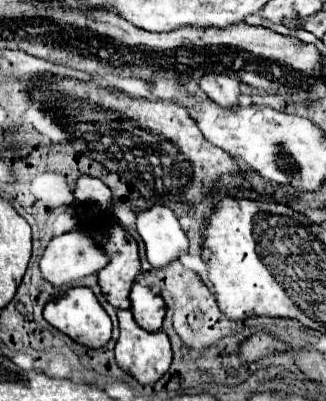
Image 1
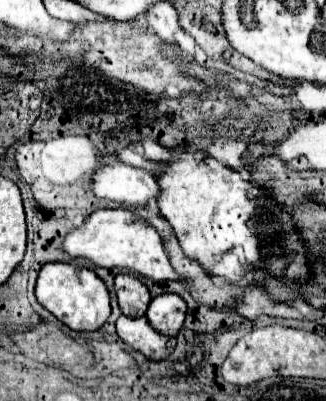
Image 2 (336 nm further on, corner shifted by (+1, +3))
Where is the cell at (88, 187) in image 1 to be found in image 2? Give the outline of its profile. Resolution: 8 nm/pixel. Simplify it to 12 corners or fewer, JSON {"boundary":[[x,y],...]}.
{"boundary":[[130,274],[116,276],[122,314],[140,318],[150,304],[148,288]]}

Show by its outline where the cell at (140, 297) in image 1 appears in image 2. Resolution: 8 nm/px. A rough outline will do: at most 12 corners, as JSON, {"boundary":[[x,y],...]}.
{"boundary":[[178,294],[150,302],[146,316],[154,330],[176,336],[186,302]]}

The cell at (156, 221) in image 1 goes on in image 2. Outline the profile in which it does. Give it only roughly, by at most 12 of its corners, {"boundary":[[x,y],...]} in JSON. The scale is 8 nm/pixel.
{"boundary":[[102,164],[90,188],[98,198],[146,208],[158,196],[148,170]]}

